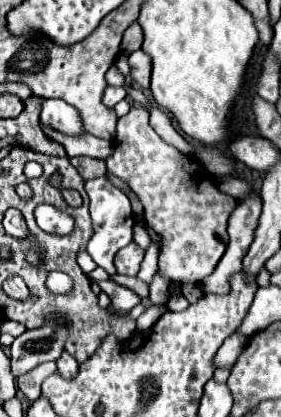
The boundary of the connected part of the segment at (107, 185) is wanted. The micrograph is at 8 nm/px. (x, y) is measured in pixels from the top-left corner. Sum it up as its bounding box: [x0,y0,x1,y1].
[86,177,134,275]

